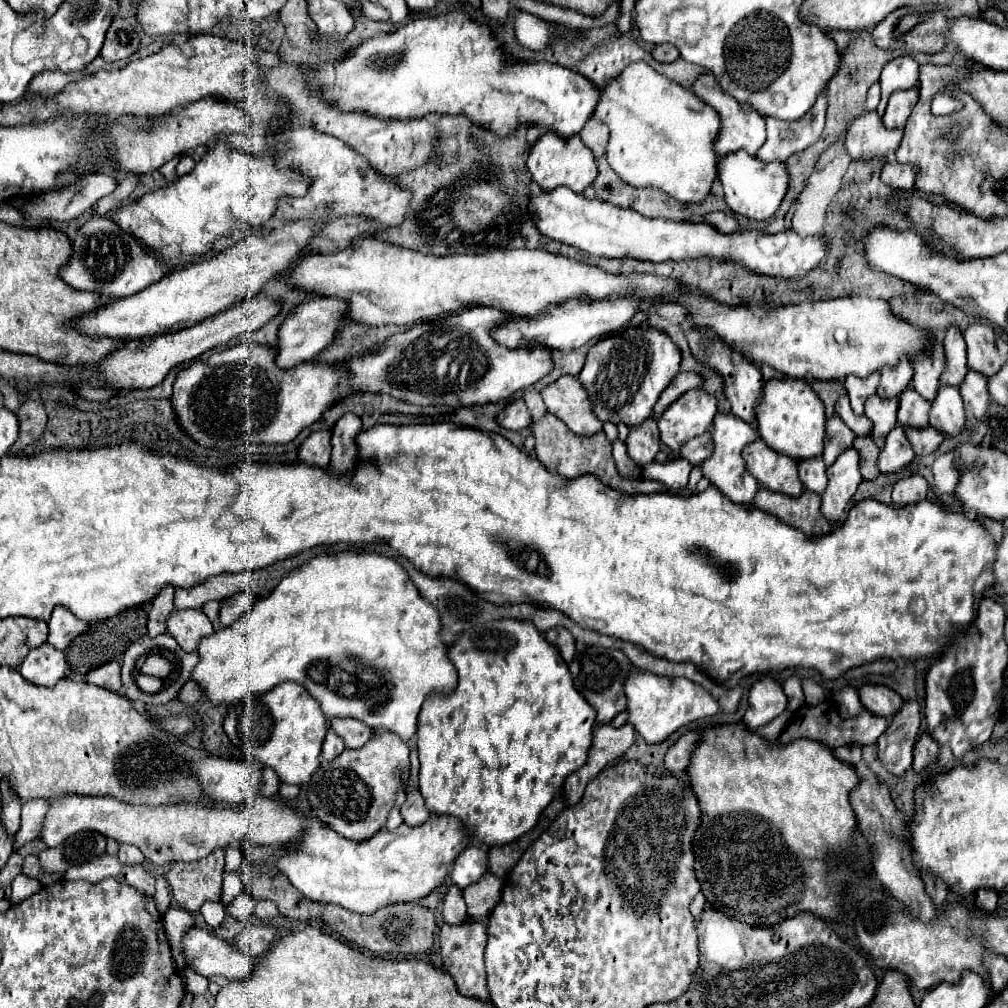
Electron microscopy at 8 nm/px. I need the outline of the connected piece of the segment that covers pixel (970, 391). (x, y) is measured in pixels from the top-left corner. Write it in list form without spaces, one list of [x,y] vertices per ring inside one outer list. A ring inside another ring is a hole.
[[[969,370],[965,380],[961,382],[961,394],[965,402],[965,410],[975,418],[983,418],[989,406],[989,392],[987,392],[987,378],[981,372]]]

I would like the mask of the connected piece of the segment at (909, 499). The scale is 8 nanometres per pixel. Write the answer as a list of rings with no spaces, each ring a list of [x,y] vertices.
[[[909,476],[893,486],[893,506],[909,506],[927,498],[929,486],[921,476]]]

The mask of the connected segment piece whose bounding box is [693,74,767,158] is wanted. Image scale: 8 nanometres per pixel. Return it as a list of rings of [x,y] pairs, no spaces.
[[[705,74],[701,76],[701,80],[697,80],[697,88],[693,88],[693,92],[703,98],[709,106],[717,108],[717,112],[721,112],[721,136],[717,136],[717,154],[723,158],[727,154],[733,154],[737,150],[747,150],[749,154],[757,154],[757,150],[763,146],[767,134],[765,134],[765,118],[755,112],[753,108],[749,106],[741,106],[731,94],[727,94],[715,80],[715,76],[711,74]]]

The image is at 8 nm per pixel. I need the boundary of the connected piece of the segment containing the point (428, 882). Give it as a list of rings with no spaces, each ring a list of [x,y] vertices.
[[[433,814],[427,822],[421,826],[407,826],[401,824],[395,830],[381,830],[373,838],[355,842],[351,838],[339,836],[335,830],[331,830],[327,824],[323,824],[317,818],[305,818],[303,832],[299,840],[287,842],[287,844],[271,844],[271,846],[261,846],[261,844],[249,844],[249,840],[243,840],[243,856],[253,862],[253,864],[273,864],[281,874],[285,874],[291,884],[309,900],[315,902],[333,902],[341,904],[351,912],[359,914],[373,914],[383,906],[397,904],[397,902],[419,902],[425,898],[431,890],[443,884],[449,866],[453,864],[455,856],[459,856],[465,846],[467,846],[467,832],[461,826],[457,818],[451,816],[437,816]]]

